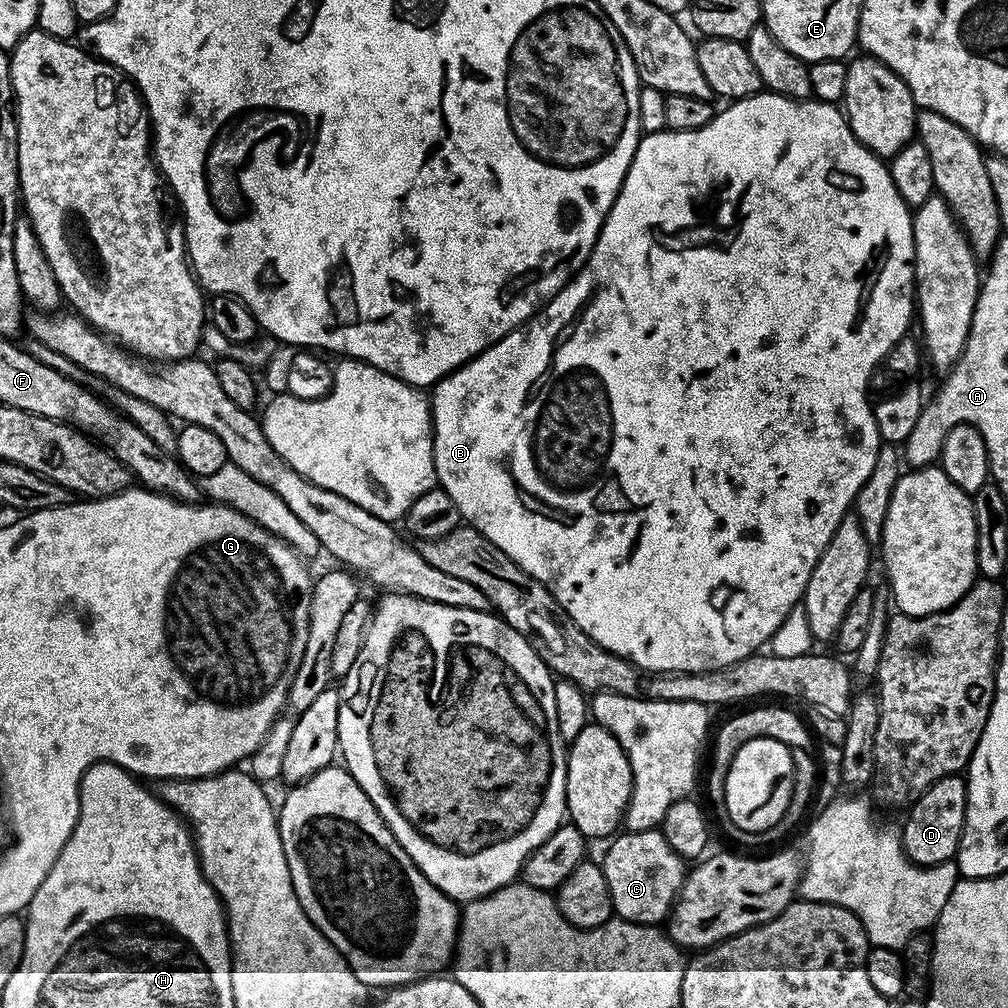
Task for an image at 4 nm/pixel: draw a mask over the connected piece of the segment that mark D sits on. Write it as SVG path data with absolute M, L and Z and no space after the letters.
M960 774L943 776L931 784L907 809L908 821L902 827L904 854L925 868L941 864L955 857L960 849L960 835L964 833L964 819L968 809L968 785Z

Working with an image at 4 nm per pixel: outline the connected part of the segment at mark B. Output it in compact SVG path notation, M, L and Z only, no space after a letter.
M761 90L761 92L759 92L759 93L758 93L758 95L756 95L756 96L747 96L747 97L746 97L746 98L742 98L742 99L741 99L741 100L733 100L733 101L731 101L731 103L729 103L729 104L728 104L728 105L727 105L727 106L724 106L724 107L728 107L728 108L724 108L724 109L722 109L722 110L721 110L721 112L720 112L720 109L719 109L719 111L717 111L717 112L716 112L716 113L715 113L715 115L713 115L713 118L712 118L712 120L711 120L711 122L710 122L710 123L708 123L708 124L707 124L707 125L706 125L706 126L702 126L702 127L701 127L701 128L699 128L699 129L698 129L698 130L690 130L690 131L689 131L689 132L670 132L670 131L667 131L667 130L665 130L665 131L663 131L663 132L649 132L649 133L647 133L647 134L644 134L644 135L641 135L641 138L640 138L640 145L638 145L638 146L637 146L637 148L636 148L636 153L635 153L635 154L634 154L634 158L633 158L633 159L632 159L632 164L631 164L631 165L630 165L630 167L628 167L628 173L627 173L627 174L626 174L626 178L625 178L625 179L624 179L624 181L623 181L623 182L622 182L622 186L621 186L621 187L620 187L620 193L618 193L618 195L617 195L617 196L616 196L616 201L615 201L615 202L614 202L614 206L613 206L613 207L612 207L612 209L611 209L611 210L610 210L610 211L608 211L608 217L606 217L606 219L604 219L604 224L603 224L603 225L602 225L602 227L601 227L601 228L600 228L600 233L599 233L599 234L598 234L598 238L597 238L597 239L596 239L596 245L595 245L595 246L593 246L593 247L592 247L592 252L591 252L591 254L589 254L589 255L588 255L588 261L586 261L586 263L585 263L585 264L584 264L584 265L582 265L582 267L581 267L581 268L580 268L580 271L579 271L579 272L577 272L577 273L576 273L576 275L575 275L575 276L573 276L573 277L572 277L572 279L571 279L571 280L569 280L569 281L568 281L568 283L567 283L567 284L565 284L565 285L564 285L564 289L562 289L562 290L561 290L561 292L560 292L560 293L558 293L558 294L557 294L557 295L556 295L556 296L555 296L555 297L554 297L554 298L553 298L553 299L552 299L552 300L549 300L549 301L548 301L548 303L547 303L547 304L545 304L545 305L544 305L544 307L543 307L543 308L541 308L541 309L540 309L540 311L539 311L539 312L537 312L537 313L536 313L536 315L534 315L534 316L532 316L532 317L530 317L530 319L529 319L529 320L525 320L525 321L524 321L524 323L522 323L522 324L519 324L519 326L518 326L518 327L517 327L517 328L515 328L515 329L514 329L514 330L510 330L510 331L509 331L509 332L508 332L508 333L506 333L506 335L505 335L505 336L503 336L503 338L502 338L502 339L501 339L501 340L499 340L499 341L498 341L498 342L494 342L494 343L493 343L493 344L491 344L491 346L490 346L490 347L489 347L489 348L488 348L488 349L487 349L487 350L485 350L485 352L479 352L479 354L478 354L478 355L477 355L477 356L476 356L476 357L474 357L474 359L472 359L472 360L468 360L468 361L467 361L467 362L465 362L465 363L464 363L464 364L463 364L463 365L462 365L462 367L460 367L460 368L456 368L456 369L454 369L454 371L453 371L453 372L452 372L452 373L450 373L450 374L449 374L449 376L444 376L444 377L442 377L442 378L441 378L441 379L440 379L440 380L439 380L439 381L438 381L438 382L437 382L437 383L436 383L436 385L434 385L434 387L433 387L433 388L432 388L432 389L431 389L431 392L430 392L430 403L431 403L431 406L432 406L432 453L433 453L433 454L434 454L434 466L435 466L435 467L436 467L436 479L437 479L437 481L438 481L438 484L439 484L439 487L441 487L441 488L443 488L443 489L444 489L444 492L445 492L445 493L446 493L446 494L450 494L450 498L451 498L451 499L452 499L452 501L453 501L453 502L454 502L454 503L456 503L456 505L457 505L457 506L458 506L458 510L459 510L459 511L460 511L460 514L461 514L461 517L463 517L463 519L464 519L464 520L465 520L465 521L467 521L467 523L468 523L468 524L469 524L469 525L471 525L471 527L473 527L473 528L477 528L477 529L478 529L478 531L479 531L479 532L480 532L480 533L481 533L481 534L483 534L483 535L484 535L484 537L486 537L486 538L487 538L487 539L488 539L488 541L490 541L490 542L491 542L491 543L492 543L492 544L493 544L493 545L494 545L494 546L498 546L498 550L502 550L502 551L503 551L503 552L505 552L505 553L506 553L506 555L507 555L507 556L508 556L508 557L510 557L510 559L511 559L511 560L512 560L512 561L514 561L514 563L516 563L516 565L518 565L518 566L519 566L519 568L521 568L521 569L522 569L522 570L526 570L526 574L530 574L530 575L531 575L531 576L532 576L532 577L533 577L533 578L534 578L534 579L535 579L535 580L537 580L537 582L538 582L538 583L539 583L539 584L545 584L545 585L546 585L546 586L547 586L547 587L548 587L548 588L549 588L549 589L550 589L550 590L551 590L551 592L552 592L552 596L553 596L553 598L555 598L555 599L556 599L556 600L557 600L557 601L558 601L558 603L560 603L560 605L561 605L561 606L562 606L562 607L563 607L563 608L564 608L564 609L566 609L566 610L567 610L567 612L568 612L568 616L569 616L569 618L571 618L571 620L572 620L572 621L574 621L574 622L575 622L575 623L576 623L576 625L578 625L578 627L580 627L580 629L582 629L582 631L584 631L584 632L585 632L585 633L586 633L586 634L587 634L587 635L588 635L588 637L590 637L590 638L591 638L591 639L592 639L592 640L593 640L593 641L594 641L594 642L598 642L598 646L602 646L602 647L603 647L603 648L605 648L605 649L606 649L606 650L610 650L610 651L611 651L611 652L613 652L613 653L614 653L614 654L618 654L618 655L619 655L619 656L621 656L621 657L622 657L622 658L626 658L626 659L627 659L627 660L629 660L629 661L630 661L630 662L631 662L631 663L632 663L632 664L634 664L634 665L636 665L636 667L637 667L637 668L639 668L639 669L641 669L641 670L643 670L643 671L645 671L645 672L647 672L647 673L649 673L649 674L663 674L663 673L665 673L665 672L713 672L713 671L714 671L714 670L718 670L718 669L719 669L719 668L725 668L725 667L726 667L726 666L730 666L730 665L731 665L731 664L736 664L736 663L737 663L737 662L739 662L739 660L745 660L745 659L746 659L746 658L747 658L747 656L754 656L754 655L757 655L757 653L759 653L759 652L760 652L760 651L761 651L761 649L763 649L763 648L760 648L760 647L762 647L762 646L763 646L763 644L764 644L764 647L765 647L765 645L767 645L767 644L768 644L768 643L769 643L769 641L771 641L771 638L772 638L772 635L773 635L773 634L774 634L774 633L775 633L775 632L776 632L776 631L777 631L777 630L778 630L778 626L782 626L782 622L783 622L783 621L784 621L784 619L785 619L785 618L786 618L786 614L787 614L787 613L788 613L788 612L789 612L789 610L790 610L790 609L792 609L792 608L793 608L793 607L794 607L794 606L795 606L795 604L798 604L798 603L801 603L801 600L802 600L802 597L803 597L803 594L804 594L804 591L805 591L805 590L806 590L806 586L807 586L807 585L808 585L808 583L809 583L809 582L810 582L810 574L811 574L811 573L812 573L812 571L813 571L813 570L814 570L814 566L815 566L815 565L816 565L816 563L817 563L817 562L818 562L818 558L819 558L819 557L820 557L820 555L821 555L821 554L822 554L822 550L826 550L826 546L827 546L827 545L828 545L828 543L829 543L829 542L830 542L830 538L834 538L834 530L838 530L838 522L842 522L842 518L843 518L843 517L844 517L844 516L847 516L847 515L849 515L849 512L850 512L850 509L851 509L851 508L852 508L852 507L853 507L853 505L855 505L855 503L856 503L856 495L857 495L857 494L858 494L858 490L862 490L862 486L863 486L863 485L864 485L864 483L865 483L865 482L866 482L866 478L870 478L870 470L874 470L874 462L878 462L878 450L879 450L879 449L880 449L880 445L881 445L881 443L882 443L882 441L881 441L881 439L880 439L880 435L879 435L879 434L878 434L878 426L877 426L877 425L876 425L876 419L875 419L875 418L874 418L874 414L873 414L873 413L872 413L872 410L873 410L873 405L872 405L872 404L871 404L871 403L870 403L870 400L869 400L869 404L868 404L868 379L870 379L870 378L871 378L871 376L872 376L872 371L874 371L874 370L875 370L875 368L876 368L876 367L878 367L878 366L879 366L879 364L880 364L880 367L881 367L881 365L883 365L883 364L884 364L884 363L885 363L885 360L886 360L886 357L887 357L887 355L888 355L888 351L890 351L890 350L891 350L891 349L892 349L892 348L893 348L893 347L894 347L894 345L896 345L896 343L898 343L898 342L899 342L899 341L900 341L900 340L901 340L901 338L902 338L902 337L903 337L903 336L906 336L906 335L909 335L909 332L910 332L910 328L908 328L908 323L910 323L910 322L911 322L911 320L912 320L912 323L913 323L913 320L914 320L914 281L915 281L915 279L916 279L916 263L915 263L915 262L914 262L914 234L913 234L913 233L912 233L912 212L911 212L911 211L910 211L910 209L909 209L909 206L908 206L908 204L907 204L907 203L906 203L906 202L902 202L902 194L898 194L898 190L897 190L897 189L896 189L896 187L895 187L895 186L894 186L894 178L890 178L890 174L889 174L889 173L888 173L888 165L887 165L887 163L885 163L885 161L884 161L884 160L883 160L883 159L881 159L881 157L879 157L879 156L875 156L875 155L874 155L874 154L873 154L873 152L871 152L871 150L870 150L870 149L869 149L869 148L868 148L868 147L866 147L866 146L865 146L865 145L864 145L864 144L863 144L863 142L861 142L861 140L860 140L860 139L858 139L858 138L857 138L857 137L856 137L856 135L854 135L854 133L853 133L853 132L852 132L852 128L851 128L851 127L850 127L850 126L849 126L849 125L848 125L848 117L847 117L847 115L845 115L845 113L844 113L844 112L843 112L843 111L841 111L841 109L840 109L840 108L839 108L839 107L837 107L837 105L834 105L834 104L825 104L825 103L824 103L824 101L823 101L823 100L818 100L818 99L815 99L815 98L809 98L809 99L806 99L806 100L791 100L791 99L790 99L790 98L786 98L786 97L785 97L785 96L779 96L779 95L778 95L778 93L777 93L777 92L769 92L769 91L767 91L767 90Z

